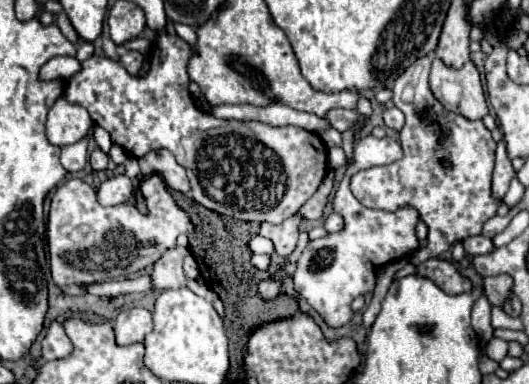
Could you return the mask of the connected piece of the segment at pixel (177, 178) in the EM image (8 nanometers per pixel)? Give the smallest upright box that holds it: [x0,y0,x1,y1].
[138,150,190,192]

